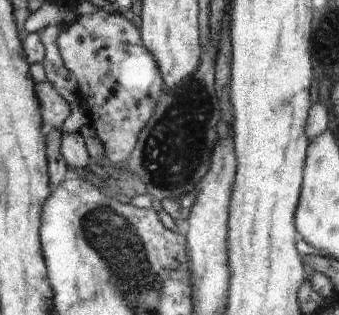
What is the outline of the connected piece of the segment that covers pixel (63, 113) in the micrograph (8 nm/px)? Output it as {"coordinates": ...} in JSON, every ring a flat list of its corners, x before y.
{"coordinates":[[48,81,36,85,36,94,40,94,40,114,44,114,44,122,48,122,49,128,61,129,71,114,69,104]]}

